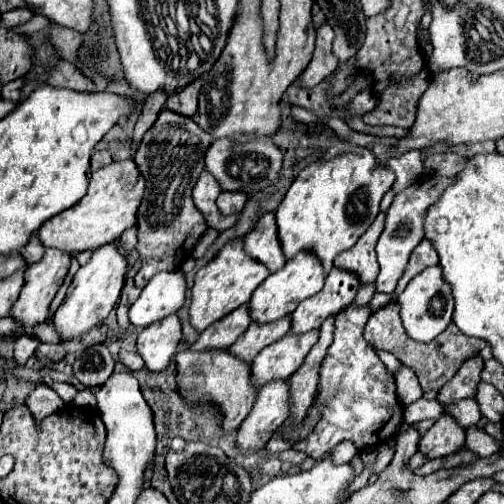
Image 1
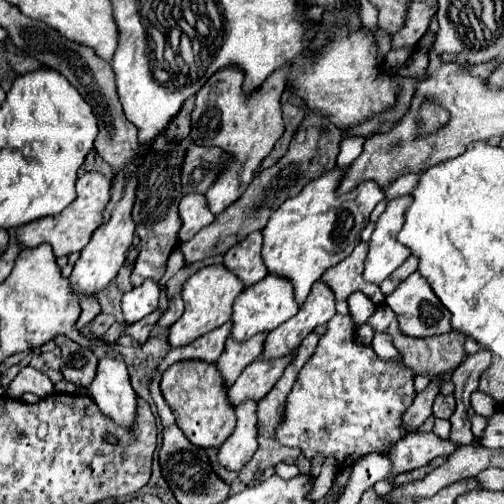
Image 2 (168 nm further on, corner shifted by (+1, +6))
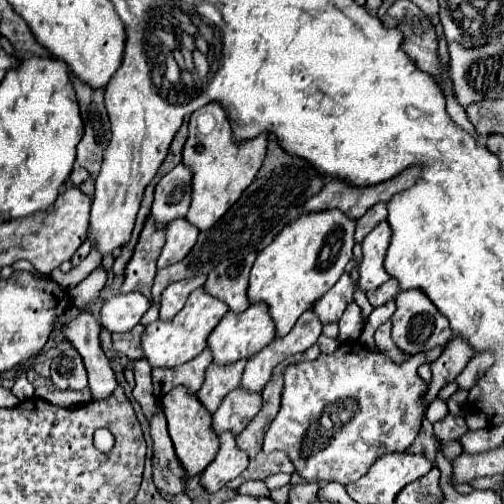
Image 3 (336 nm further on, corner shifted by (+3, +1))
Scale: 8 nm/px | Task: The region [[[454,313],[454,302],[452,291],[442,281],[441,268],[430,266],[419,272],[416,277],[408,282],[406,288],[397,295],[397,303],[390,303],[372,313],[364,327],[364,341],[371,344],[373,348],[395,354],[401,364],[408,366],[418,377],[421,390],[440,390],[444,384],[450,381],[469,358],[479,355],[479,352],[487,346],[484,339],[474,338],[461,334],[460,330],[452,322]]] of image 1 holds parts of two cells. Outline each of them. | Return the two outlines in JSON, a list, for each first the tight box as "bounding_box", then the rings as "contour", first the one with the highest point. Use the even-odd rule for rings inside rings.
[{"bounding_box":[397,265,454,342],"contour":[[[438,265],[430,266],[412,278],[403,292],[397,295],[397,303],[400,305],[400,318],[405,333],[413,341],[430,342],[452,323],[454,313],[452,291],[442,281],[441,268]]]},{"bounding_box":[363,303,487,390],"contour":[[[390,303],[372,313],[367,320],[363,332],[364,341],[373,348],[395,354],[401,364],[408,366],[418,377],[421,390],[440,390],[444,384],[450,381],[469,358],[479,355],[479,352],[487,346],[484,339],[474,338],[461,334],[454,322],[448,325],[434,340],[421,343],[413,341],[405,333],[404,325],[400,318],[399,303]]]}]

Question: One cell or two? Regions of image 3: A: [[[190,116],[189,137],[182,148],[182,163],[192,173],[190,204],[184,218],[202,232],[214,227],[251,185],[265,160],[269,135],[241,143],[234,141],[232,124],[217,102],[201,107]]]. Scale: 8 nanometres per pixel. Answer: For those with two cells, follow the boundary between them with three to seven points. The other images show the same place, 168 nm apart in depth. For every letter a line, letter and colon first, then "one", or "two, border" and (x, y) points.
A: one

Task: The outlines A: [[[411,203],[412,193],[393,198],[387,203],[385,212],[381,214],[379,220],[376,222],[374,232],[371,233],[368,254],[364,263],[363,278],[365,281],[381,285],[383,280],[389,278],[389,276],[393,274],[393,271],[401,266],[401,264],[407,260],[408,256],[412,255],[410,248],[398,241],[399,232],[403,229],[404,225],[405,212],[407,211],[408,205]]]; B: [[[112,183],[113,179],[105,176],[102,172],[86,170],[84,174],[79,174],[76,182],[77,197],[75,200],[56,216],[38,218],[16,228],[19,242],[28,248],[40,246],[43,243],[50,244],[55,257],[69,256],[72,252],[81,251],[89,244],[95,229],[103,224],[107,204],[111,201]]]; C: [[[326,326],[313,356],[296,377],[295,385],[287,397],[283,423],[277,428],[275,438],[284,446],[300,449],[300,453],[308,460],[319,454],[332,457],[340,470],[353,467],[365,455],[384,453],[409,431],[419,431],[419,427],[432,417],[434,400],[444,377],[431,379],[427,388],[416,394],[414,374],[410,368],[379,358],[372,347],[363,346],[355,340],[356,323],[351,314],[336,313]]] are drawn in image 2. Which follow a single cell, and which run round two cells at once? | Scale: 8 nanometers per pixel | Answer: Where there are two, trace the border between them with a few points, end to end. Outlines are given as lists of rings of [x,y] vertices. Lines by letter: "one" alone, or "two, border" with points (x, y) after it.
A: one
B: one
C: two, border (416, 394), (401, 417), (401, 427), (406, 432)

